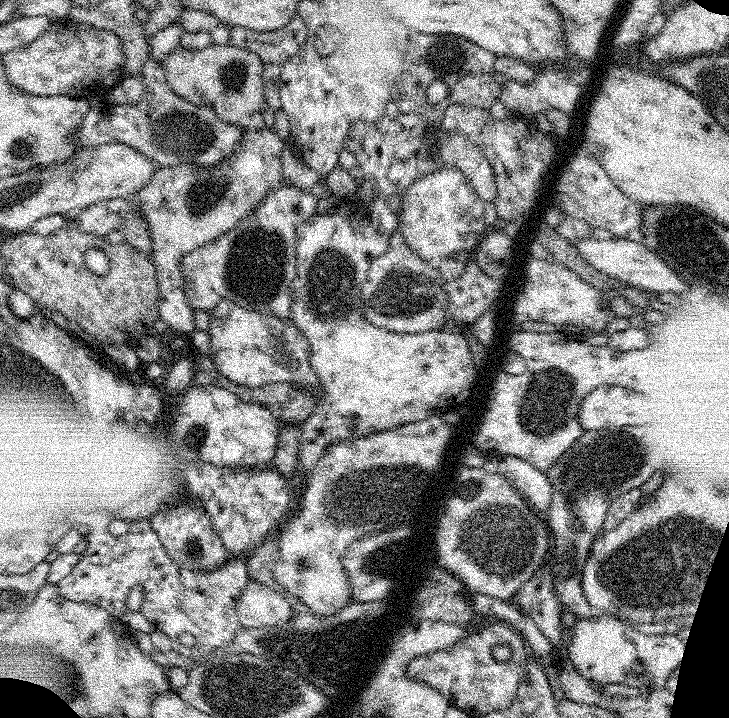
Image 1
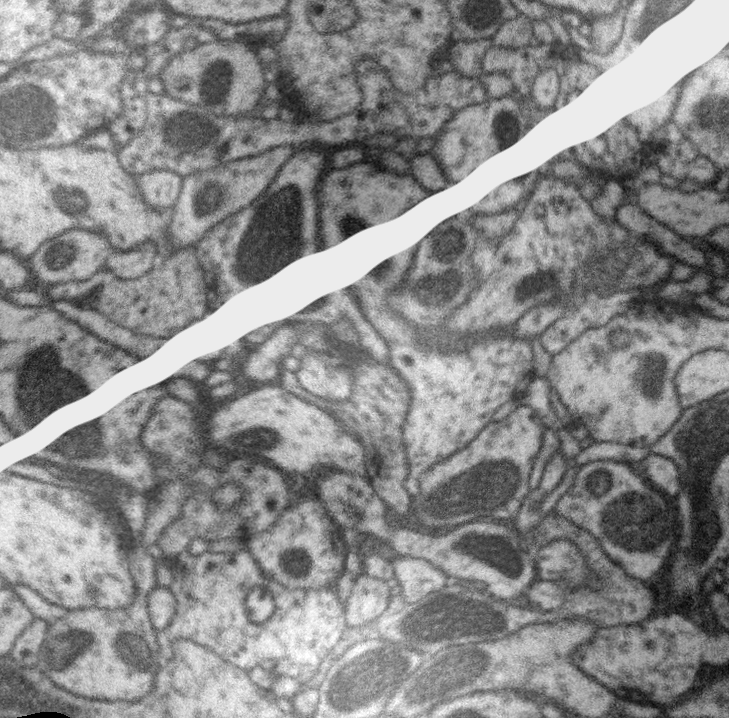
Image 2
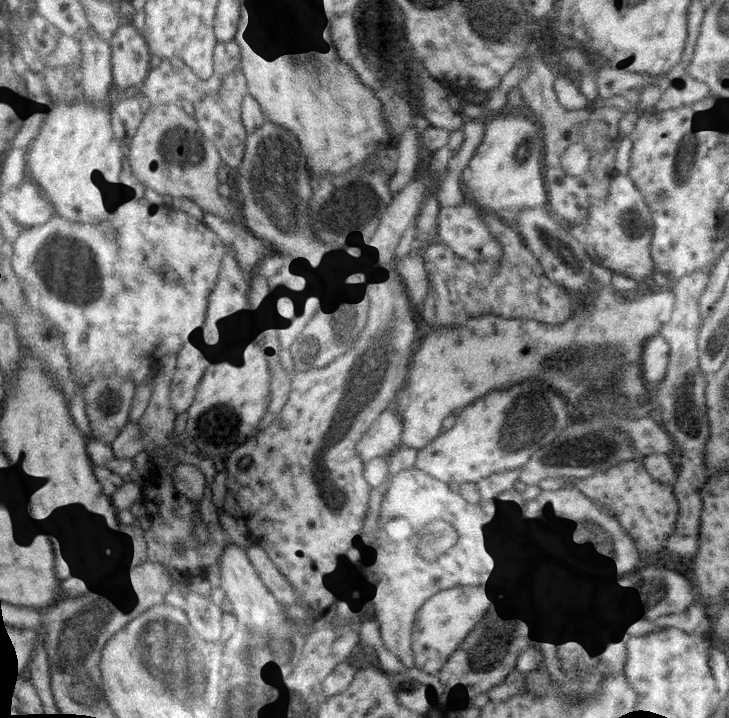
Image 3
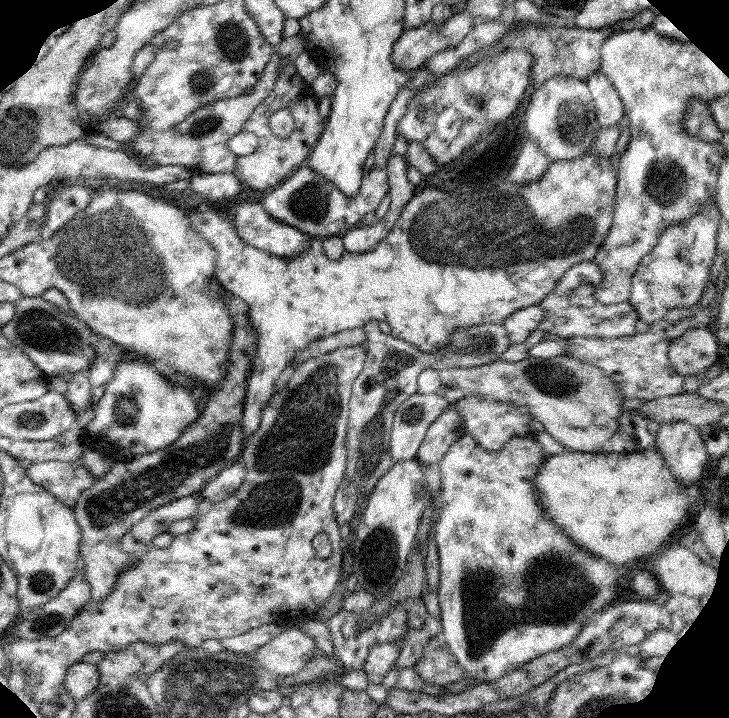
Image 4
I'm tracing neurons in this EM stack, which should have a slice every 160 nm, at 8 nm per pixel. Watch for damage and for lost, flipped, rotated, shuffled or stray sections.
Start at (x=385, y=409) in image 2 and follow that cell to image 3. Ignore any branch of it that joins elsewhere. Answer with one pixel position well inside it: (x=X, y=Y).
(x=514, y=287)

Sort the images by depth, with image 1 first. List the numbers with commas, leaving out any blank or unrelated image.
1, 2, 3, 4

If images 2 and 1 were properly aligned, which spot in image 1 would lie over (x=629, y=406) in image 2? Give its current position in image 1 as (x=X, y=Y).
(x=520, y=428)

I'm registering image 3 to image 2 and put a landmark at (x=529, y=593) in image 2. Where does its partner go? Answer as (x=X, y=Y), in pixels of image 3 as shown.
(x=653, y=450)

